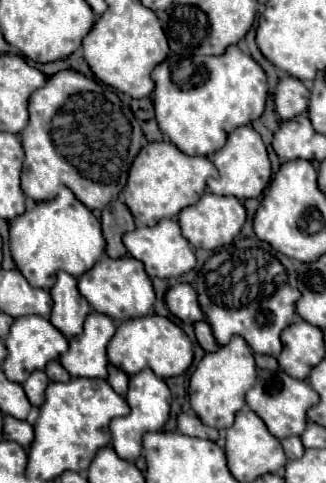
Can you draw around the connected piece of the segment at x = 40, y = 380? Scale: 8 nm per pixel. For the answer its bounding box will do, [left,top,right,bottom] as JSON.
[23,371,49,407]

